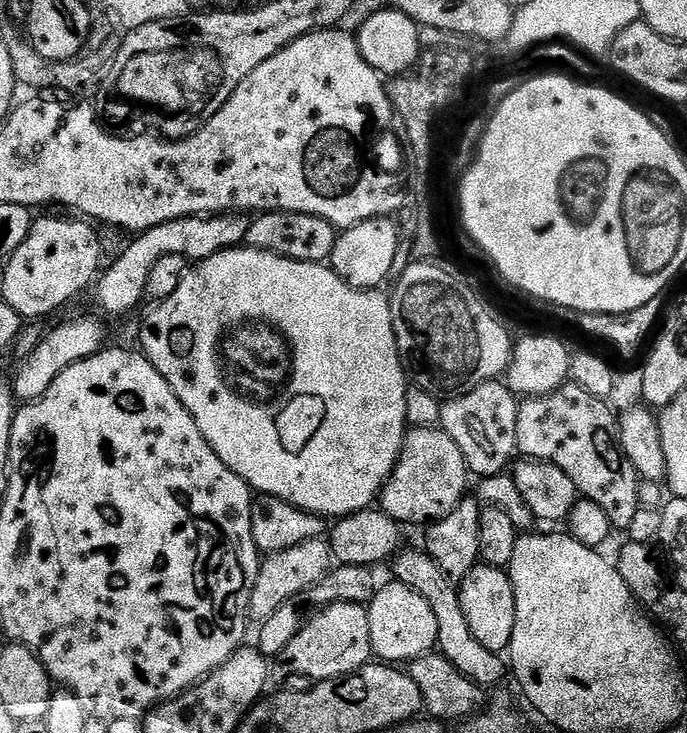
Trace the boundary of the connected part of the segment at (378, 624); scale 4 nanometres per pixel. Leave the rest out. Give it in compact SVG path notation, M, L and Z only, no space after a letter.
M389 582L385 588L384 585L377 587L376 596L367 609L372 655L377 661L404 666L429 655L437 647L438 621L434 618L434 610L430 610L426 598L410 590L410 586Z

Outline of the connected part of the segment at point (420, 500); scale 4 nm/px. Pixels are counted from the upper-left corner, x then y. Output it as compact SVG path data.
M439 426L412 428L405 435L398 462L394 466L390 478L385 482L384 489L380 491L378 508L379 511L386 513L391 520L395 520L401 526L407 526L407 524L427 526L434 520L446 518L446 514L450 514L466 499L469 495L468 480L470 481L468 463L462 450L458 450L457 444L454 443L454 438L450 438L450 434L446 434Z

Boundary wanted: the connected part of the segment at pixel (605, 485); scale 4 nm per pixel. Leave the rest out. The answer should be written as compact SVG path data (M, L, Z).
M574 382L563 384L549 396L530 396L520 404L518 414L518 438L516 451L521 457L530 460L544 460L547 464L558 466L570 482L574 482L577 493L590 502L598 502L602 510L610 518L613 529L627 530L634 514L642 506L640 499L641 478L634 466L626 458L620 441L618 416L608 409L609 401L602 396L590 394L590 390L582 390Z

